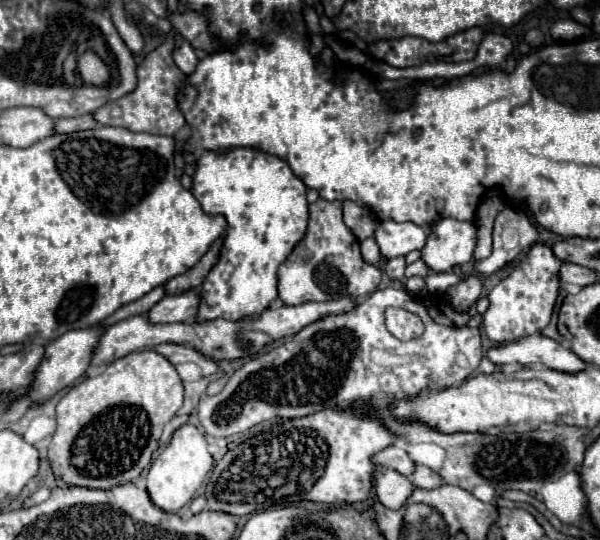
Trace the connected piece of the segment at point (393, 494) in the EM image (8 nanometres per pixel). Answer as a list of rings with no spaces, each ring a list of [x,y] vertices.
[[[379,467],[375,471],[375,495],[387,509],[399,509],[405,505],[409,493],[413,493],[411,481],[395,469]]]

